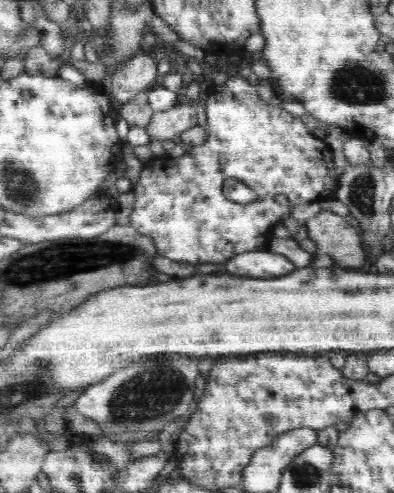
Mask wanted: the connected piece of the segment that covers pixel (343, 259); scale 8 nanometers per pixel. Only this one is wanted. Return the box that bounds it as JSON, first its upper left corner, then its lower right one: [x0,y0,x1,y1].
[306,206,367,269]

